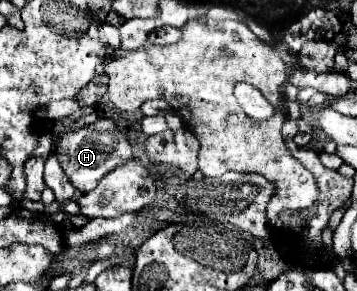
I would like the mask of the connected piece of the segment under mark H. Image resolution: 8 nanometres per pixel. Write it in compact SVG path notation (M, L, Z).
M100 118L88 126L76 128L76 130L68 130L68 132L60 132L58 136L54 136L56 144L54 144L54 156L58 158L62 170L66 172L70 184L86 194L90 190L96 188L96 184L104 178L104 174L108 174L110 170L114 170L116 166L122 166L124 162L128 162L132 158L132 150L130 150L130 140L126 134L118 132L116 124L112 118Z

